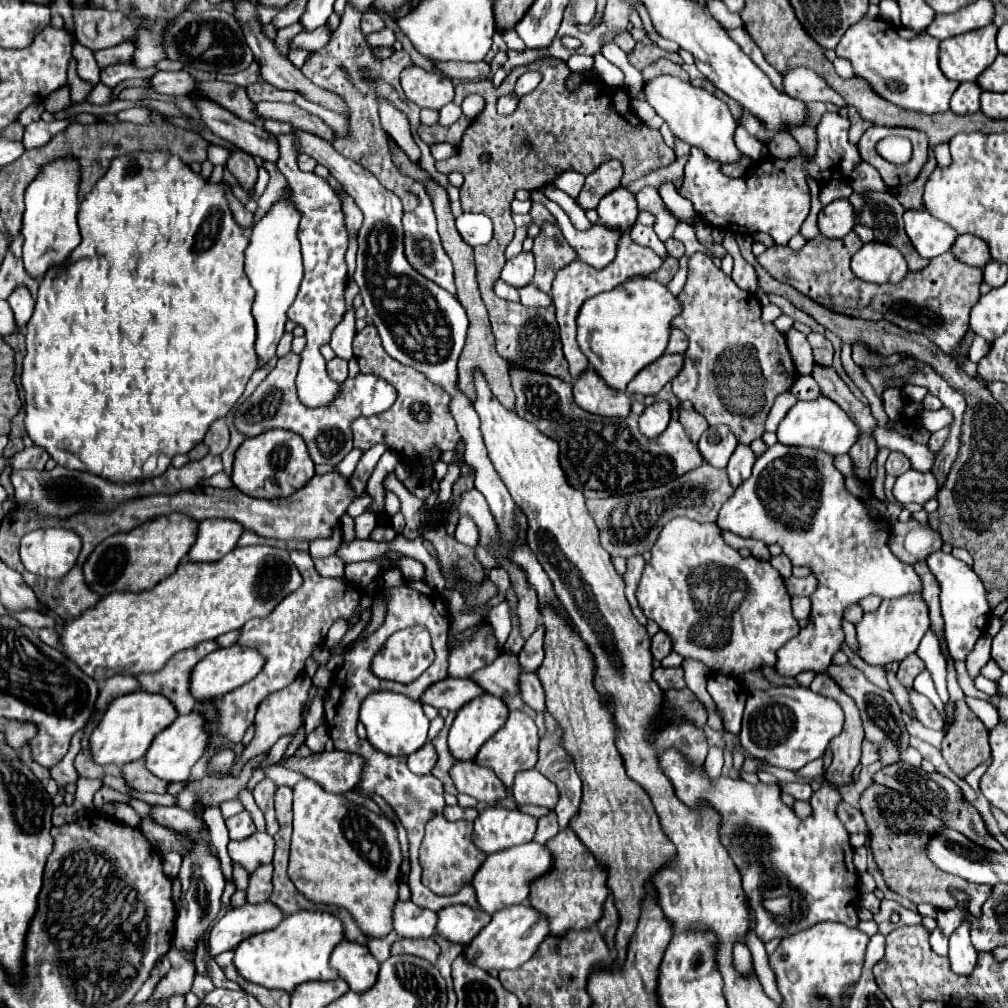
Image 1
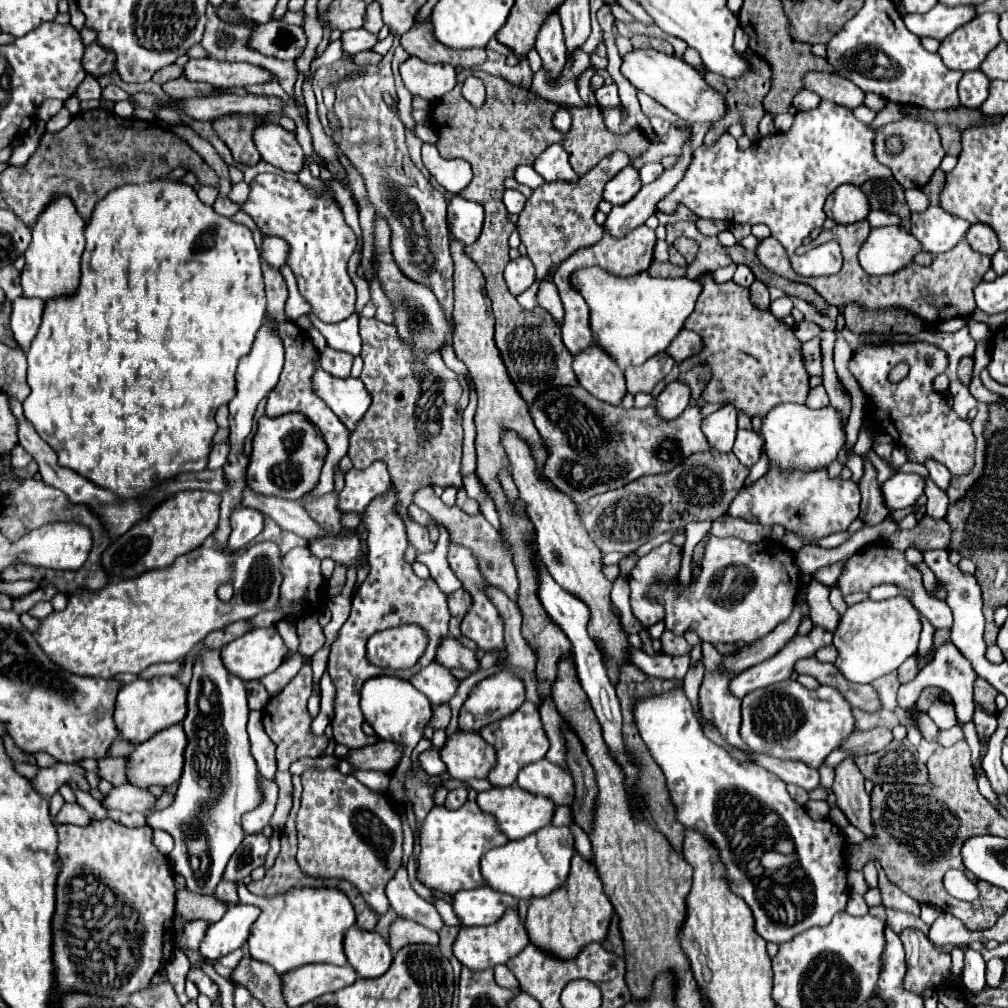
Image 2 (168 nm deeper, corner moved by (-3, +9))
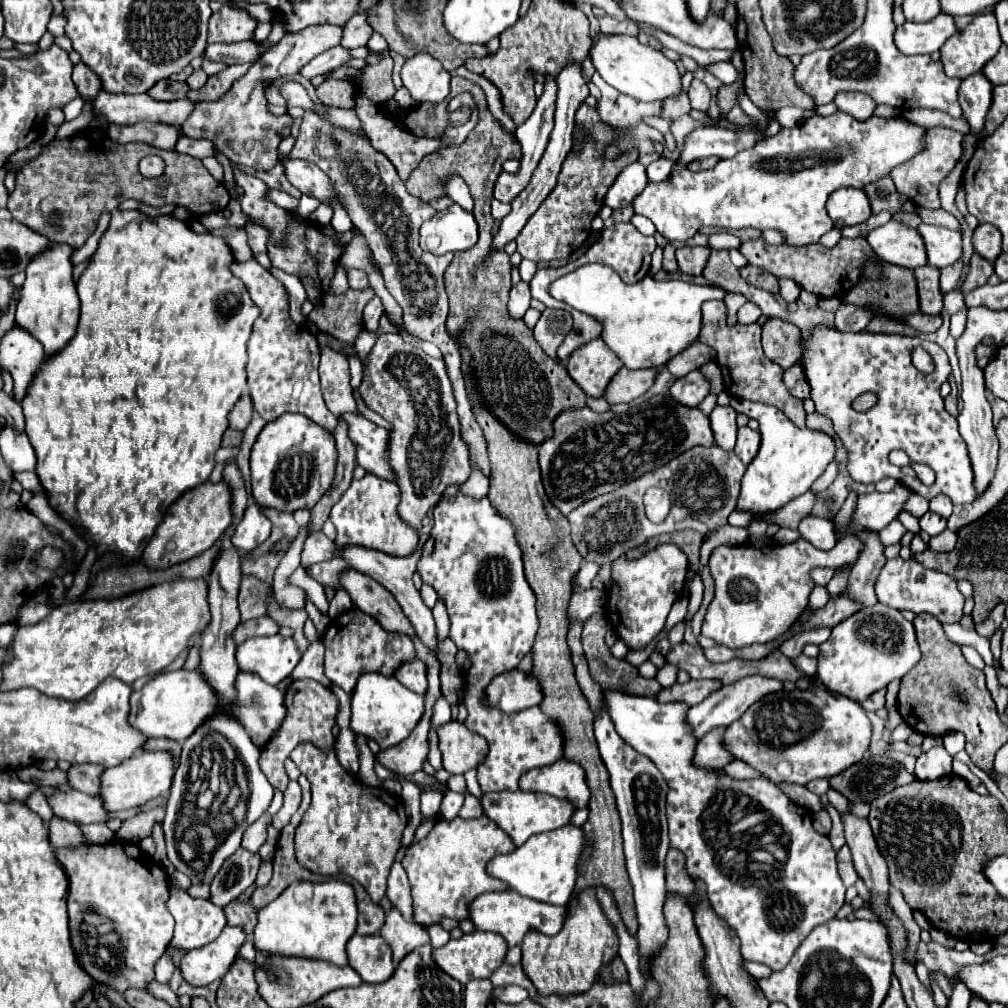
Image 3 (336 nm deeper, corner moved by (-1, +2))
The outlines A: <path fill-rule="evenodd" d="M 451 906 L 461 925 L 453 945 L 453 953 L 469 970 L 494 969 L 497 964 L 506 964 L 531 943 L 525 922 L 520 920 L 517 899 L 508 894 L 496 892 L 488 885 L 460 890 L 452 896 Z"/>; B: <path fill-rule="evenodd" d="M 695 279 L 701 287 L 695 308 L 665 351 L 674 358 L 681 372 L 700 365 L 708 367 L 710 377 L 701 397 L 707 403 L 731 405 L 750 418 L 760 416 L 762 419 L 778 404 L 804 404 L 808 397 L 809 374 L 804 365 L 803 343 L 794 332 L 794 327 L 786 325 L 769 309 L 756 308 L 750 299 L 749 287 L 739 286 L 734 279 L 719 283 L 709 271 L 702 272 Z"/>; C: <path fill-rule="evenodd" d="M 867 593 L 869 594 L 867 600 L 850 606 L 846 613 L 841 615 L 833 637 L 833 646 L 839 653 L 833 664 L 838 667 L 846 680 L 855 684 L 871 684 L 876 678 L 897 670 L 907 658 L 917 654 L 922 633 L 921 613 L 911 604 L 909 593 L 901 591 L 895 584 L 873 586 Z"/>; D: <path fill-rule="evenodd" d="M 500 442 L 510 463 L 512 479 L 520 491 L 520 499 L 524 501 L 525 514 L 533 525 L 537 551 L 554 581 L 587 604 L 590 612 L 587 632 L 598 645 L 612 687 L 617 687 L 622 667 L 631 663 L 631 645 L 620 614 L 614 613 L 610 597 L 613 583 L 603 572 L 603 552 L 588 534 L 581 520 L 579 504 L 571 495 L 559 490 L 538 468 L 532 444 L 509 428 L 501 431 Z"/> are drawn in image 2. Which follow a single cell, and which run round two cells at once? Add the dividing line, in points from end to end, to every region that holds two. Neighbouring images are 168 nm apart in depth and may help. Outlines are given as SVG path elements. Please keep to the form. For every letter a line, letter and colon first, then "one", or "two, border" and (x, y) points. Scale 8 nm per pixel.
A: two, border (516, 907), (508, 907), (491, 924), (461, 927)
B: two, border (682, 327), (690, 329), (699, 337), (700, 349), (677, 363)
C: two, border (869, 597), (874, 600), (885, 599), (899, 594), (908, 597)
D: one

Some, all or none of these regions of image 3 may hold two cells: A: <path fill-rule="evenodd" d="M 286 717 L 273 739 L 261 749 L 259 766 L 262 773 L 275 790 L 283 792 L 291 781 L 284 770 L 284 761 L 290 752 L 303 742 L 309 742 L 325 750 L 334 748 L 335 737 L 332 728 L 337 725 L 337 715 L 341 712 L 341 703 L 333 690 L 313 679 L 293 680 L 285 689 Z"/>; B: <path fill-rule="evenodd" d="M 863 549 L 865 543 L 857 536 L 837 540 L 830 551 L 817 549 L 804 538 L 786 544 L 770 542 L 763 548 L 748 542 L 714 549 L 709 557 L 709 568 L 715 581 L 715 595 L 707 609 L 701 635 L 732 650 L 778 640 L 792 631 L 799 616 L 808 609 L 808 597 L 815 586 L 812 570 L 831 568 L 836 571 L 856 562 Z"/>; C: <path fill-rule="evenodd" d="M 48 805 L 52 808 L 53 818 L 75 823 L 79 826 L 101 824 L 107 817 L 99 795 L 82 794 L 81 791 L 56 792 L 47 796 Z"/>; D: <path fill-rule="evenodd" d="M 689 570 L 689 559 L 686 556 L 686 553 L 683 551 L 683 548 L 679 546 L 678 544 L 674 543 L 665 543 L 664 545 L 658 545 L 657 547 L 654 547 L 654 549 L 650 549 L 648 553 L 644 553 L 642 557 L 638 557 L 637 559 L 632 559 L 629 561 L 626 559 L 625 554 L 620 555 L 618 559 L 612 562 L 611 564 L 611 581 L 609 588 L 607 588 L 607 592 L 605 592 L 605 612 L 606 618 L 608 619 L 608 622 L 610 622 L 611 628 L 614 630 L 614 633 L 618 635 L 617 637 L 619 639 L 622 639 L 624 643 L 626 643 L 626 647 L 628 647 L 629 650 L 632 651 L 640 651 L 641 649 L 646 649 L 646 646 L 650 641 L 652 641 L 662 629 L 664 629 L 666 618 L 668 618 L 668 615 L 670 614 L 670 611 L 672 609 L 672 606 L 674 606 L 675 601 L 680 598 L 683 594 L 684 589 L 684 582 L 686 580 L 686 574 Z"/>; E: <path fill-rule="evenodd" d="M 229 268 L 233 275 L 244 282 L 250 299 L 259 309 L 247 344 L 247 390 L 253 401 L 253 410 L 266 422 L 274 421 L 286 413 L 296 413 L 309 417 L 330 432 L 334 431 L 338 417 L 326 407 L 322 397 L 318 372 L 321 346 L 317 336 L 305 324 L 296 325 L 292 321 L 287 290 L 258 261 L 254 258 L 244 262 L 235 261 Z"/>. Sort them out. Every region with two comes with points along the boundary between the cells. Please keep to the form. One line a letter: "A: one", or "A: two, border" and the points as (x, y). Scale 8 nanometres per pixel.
A: one
B: one
C: one
D: one
E: one

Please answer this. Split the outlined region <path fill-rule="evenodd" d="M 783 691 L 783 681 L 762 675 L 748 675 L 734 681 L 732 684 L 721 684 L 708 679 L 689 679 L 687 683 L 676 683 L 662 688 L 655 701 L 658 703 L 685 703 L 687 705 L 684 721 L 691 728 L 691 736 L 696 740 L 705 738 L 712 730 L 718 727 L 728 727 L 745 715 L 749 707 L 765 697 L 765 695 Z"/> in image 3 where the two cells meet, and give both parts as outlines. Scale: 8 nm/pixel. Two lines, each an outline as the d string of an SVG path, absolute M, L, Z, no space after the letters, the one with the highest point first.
M748 675L734 681L732 684L721 684L720 688L715 689L700 703L687 708L684 721L691 728L691 736L696 740L705 738L712 730L718 727L728 727L745 715L749 707L765 697L765 695L783 691L783 681L762 675Z
M689 679L687 683L676 683L670 687L662 688L655 701L658 703L685 703L687 707L700 703L715 689L720 688L721 683L708 679Z

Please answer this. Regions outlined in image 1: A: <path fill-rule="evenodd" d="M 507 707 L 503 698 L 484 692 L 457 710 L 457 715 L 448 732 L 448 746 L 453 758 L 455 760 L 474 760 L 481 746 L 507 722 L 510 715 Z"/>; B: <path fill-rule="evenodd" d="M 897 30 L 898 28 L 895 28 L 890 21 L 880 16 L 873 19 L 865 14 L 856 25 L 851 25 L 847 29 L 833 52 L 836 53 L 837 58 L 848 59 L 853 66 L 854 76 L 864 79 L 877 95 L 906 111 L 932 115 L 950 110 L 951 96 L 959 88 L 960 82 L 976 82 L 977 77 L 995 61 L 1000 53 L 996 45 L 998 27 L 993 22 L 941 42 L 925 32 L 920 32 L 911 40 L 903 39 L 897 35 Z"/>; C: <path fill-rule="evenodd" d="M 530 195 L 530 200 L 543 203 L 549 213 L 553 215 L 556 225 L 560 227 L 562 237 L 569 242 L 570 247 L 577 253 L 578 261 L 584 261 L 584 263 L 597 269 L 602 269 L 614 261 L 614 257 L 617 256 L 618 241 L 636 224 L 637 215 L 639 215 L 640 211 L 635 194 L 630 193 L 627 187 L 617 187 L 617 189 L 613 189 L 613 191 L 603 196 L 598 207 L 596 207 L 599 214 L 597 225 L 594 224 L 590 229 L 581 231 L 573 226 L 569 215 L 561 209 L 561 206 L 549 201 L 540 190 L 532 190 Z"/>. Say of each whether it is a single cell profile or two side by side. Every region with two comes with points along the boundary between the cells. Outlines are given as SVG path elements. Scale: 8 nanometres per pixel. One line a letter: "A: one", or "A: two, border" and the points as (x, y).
A: one
B: two, border (939, 42), (937, 51), (938, 66), (948, 78), (959, 82)
C: two, border (598, 223), (615, 230), (626, 231)

